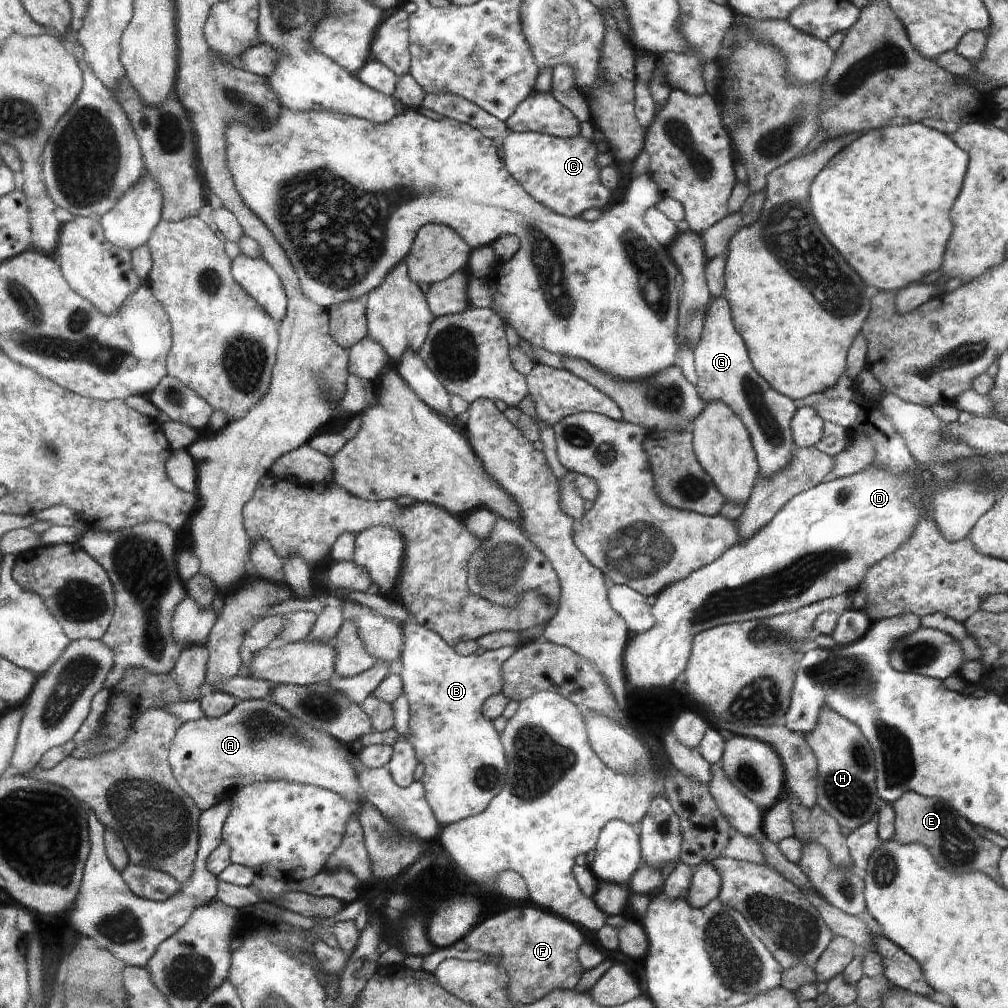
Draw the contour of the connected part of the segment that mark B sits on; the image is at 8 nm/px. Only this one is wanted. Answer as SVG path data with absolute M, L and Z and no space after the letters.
M406 622L402 625L406 641L399 658L402 664L399 675L403 694L408 700L410 730L401 737L408 738L412 742L416 750L416 760L424 764L424 774L420 782L424 786L424 794L432 814L444 828L485 812L490 800L495 798L504 786L506 776L504 748L500 744L500 735L492 724L493 720L485 716L482 708L490 696L502 694L502 684L505 683L502 664L514 655L516 648L506 646L487 650L483 654L461 655L432 629L415 622Z

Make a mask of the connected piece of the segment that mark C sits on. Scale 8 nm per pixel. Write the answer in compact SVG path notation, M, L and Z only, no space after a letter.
M522 132L506 136L501 144L505 167L534 201L552 212L566 218L578 218L582 212L604 208L610 202L612 191L602 184L601 167L596 160L599 152L595 144L584 136L560 138Z

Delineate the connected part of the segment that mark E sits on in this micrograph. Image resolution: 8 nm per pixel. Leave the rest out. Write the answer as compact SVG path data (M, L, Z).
M906 792L901 799L894 802L894 837L893 839L900 844L912 844L912 842L918 842L922 846L926 846L932 854L932 858L936 860L938 867L948 870L948 872L982 872L986 876L990 876L994 882L998 885L1002 885L1002 880L999 876L999 859L1003 852L998 848L994 842L982 838L976 830L974 830L974 824L964 819L948 802L939 800L935 797L924 797L916 792Z

